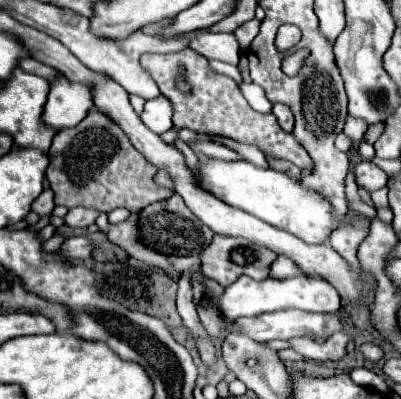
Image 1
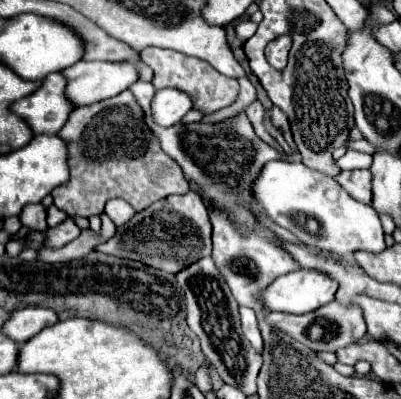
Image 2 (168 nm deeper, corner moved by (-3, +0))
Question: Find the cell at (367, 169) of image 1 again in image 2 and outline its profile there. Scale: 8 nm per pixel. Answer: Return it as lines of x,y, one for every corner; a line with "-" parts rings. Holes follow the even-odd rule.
354,169
354,171
342,171
336,179
350,197
354,197
360,203
370,205
372,201
372,173
370,169

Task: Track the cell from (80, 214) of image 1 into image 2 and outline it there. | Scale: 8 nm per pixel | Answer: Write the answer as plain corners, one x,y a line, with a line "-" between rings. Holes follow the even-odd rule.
66,217
60,225
46,231
46,247
52,247
52,249
64,247
66,243
74,241
78,235
80,235
80,227
72,217

